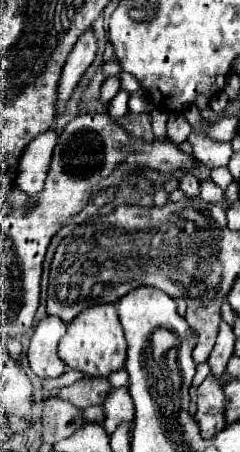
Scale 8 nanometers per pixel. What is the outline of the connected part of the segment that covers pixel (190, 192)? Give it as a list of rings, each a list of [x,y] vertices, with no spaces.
[[[182,175],[180,177],[180,189],[188,199],[194,199],[200,195],[200,181],[194,175]]]

